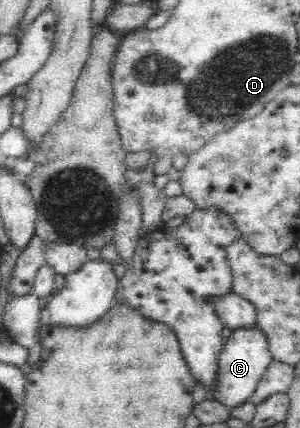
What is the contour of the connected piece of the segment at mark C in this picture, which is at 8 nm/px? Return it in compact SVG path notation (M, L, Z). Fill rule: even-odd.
M259 325L233 329L219 354L217 390L215 390L214 399L231 408L247 402L249 395L255 390L273 359L268 347L267 335L263 333Z

